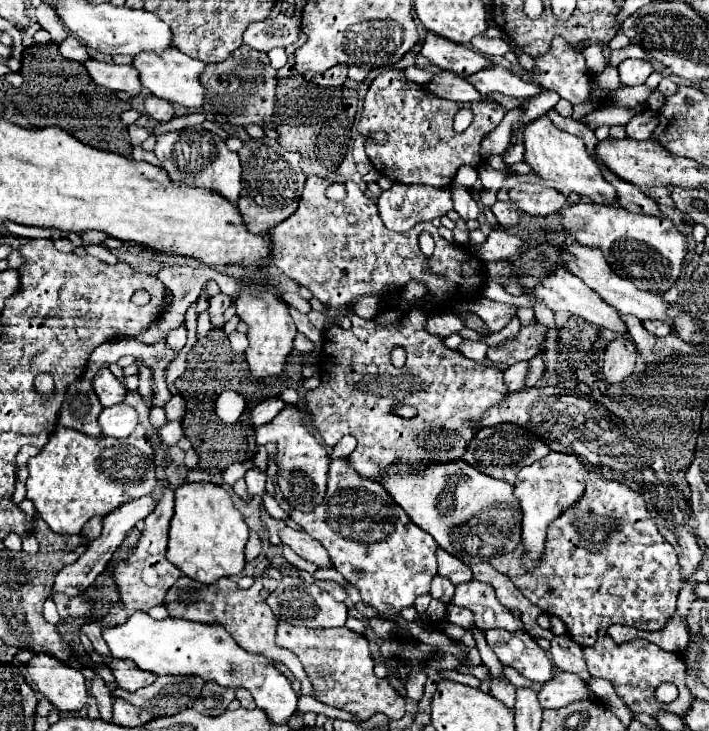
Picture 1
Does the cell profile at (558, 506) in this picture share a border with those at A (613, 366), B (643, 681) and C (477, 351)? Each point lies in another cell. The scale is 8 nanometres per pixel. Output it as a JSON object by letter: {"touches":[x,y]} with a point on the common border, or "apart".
{"A":"apart","B":"apart","C":"apart"}

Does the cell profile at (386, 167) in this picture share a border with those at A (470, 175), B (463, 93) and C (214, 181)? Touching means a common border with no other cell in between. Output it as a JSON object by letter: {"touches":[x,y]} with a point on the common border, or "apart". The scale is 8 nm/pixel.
{"A":{"touches":[462,166]},"B":{"touches":[452,99]},"C":"apart"}

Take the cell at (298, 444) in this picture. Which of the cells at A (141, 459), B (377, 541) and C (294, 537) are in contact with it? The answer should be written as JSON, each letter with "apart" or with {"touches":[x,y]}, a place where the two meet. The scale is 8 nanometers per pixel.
{"A":"apart","B":{"touches":[322,497]},"C":"apart"}

